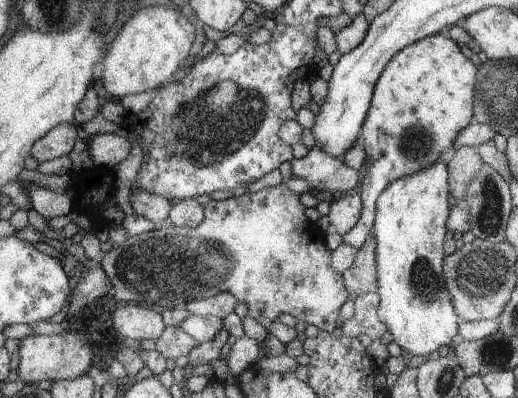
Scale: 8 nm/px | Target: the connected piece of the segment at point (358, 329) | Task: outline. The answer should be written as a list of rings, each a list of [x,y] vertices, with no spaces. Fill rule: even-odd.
[[[362,293],[354,300],[354,316],[342,325],[344,335],[357,337],[368,334],[370,338],[381,338],[387,330],[378,316],[380,296],[378,293]]]

